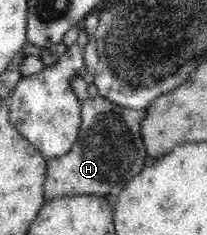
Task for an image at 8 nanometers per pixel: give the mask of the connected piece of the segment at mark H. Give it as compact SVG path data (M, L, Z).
M89 97L81 104L80 133L69 154L47 162L43 201L69 195L101 195L113 206L119 194L145 164L145 144L141 125L147 109L119 106L105 97Z

